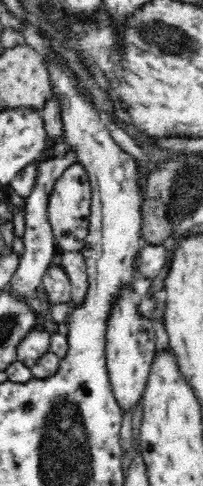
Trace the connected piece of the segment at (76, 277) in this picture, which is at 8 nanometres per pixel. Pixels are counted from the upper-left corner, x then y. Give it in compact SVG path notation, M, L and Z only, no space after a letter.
M59 251L56 261L68 275L71 282L71 303L76 306L85 299L89 287L84 255L80 251Z

